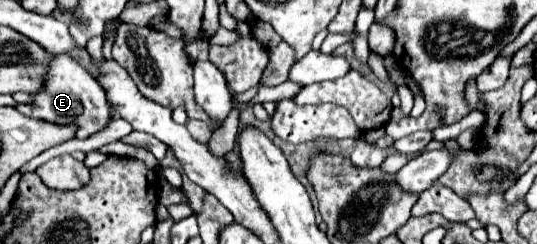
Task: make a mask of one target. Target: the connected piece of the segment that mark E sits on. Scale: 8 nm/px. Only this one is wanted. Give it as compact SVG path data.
M56 55L52 61L52 67L46 75L46 87L42 93L36 95L32 105L22 105L22 113L28 117L44 119L50 123L72 123L76 127L76 137L86 139L92 133L100 131L110 121L110 109L104 97L104 89L98 87L96 79L88 69L84 69L76 59L70 55Z

